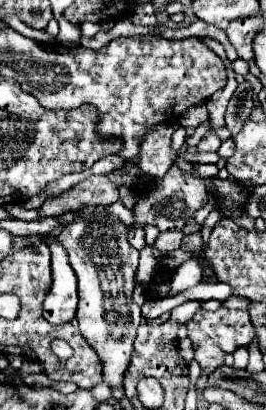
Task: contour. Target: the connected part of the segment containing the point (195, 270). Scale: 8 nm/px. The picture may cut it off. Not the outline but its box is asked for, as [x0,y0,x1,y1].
[169,259,203,296]

